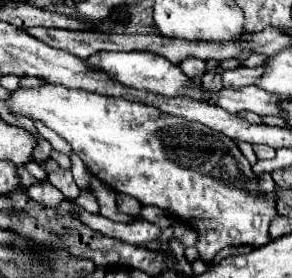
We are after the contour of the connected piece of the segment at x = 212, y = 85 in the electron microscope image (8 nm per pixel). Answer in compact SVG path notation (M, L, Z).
M206 71L206 73L202 75L202 85L204 85L206 89L222 89L222 77L220 77L220 73L210 73L210 71Z

